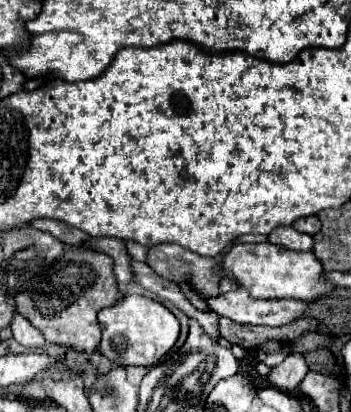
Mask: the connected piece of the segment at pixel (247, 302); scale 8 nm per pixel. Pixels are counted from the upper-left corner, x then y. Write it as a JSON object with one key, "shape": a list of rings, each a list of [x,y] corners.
{"shape":[[[235,289],[225,295],[205,295],[195,291],[199,299],[203,299],[211,311],[219,317],[227,317],[231,321],[243,325],[289,325],[305,315],[311,303],[301,303],[299,299],[253,299],[245,289]]]}

